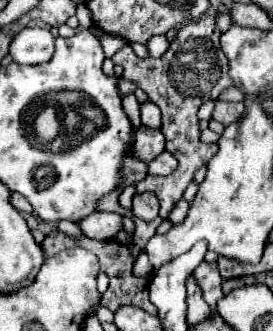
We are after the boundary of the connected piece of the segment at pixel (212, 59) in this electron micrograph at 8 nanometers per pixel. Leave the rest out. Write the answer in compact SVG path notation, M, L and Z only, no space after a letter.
M203 17L199 21L191 21L183 25L167 49L167 53L159 59L141 59L133 53L129 45L125 45L119 53L113 55L113 63L121 65L123 79L135 83L139 89L143 89L153 103L159 105L161 109L161 131L167 139L167 151L179 161L177 169L167 175L167 177L157 177L149 175L147 179L137 183L135 195L139 193L155 193L161 211L159 215L163 219L169 217L175 201L183 197L183 191L193 179L193 173L203 165L203 161L209 161L215 155L217 143L203 143L201 129L199 129L199 119L197 111L199 107L209 101L209 99L219 99L219 95L233 87L231 77L227 75L227 57L223 55L219 47L219 35L221 31L215 25L213 17Z

